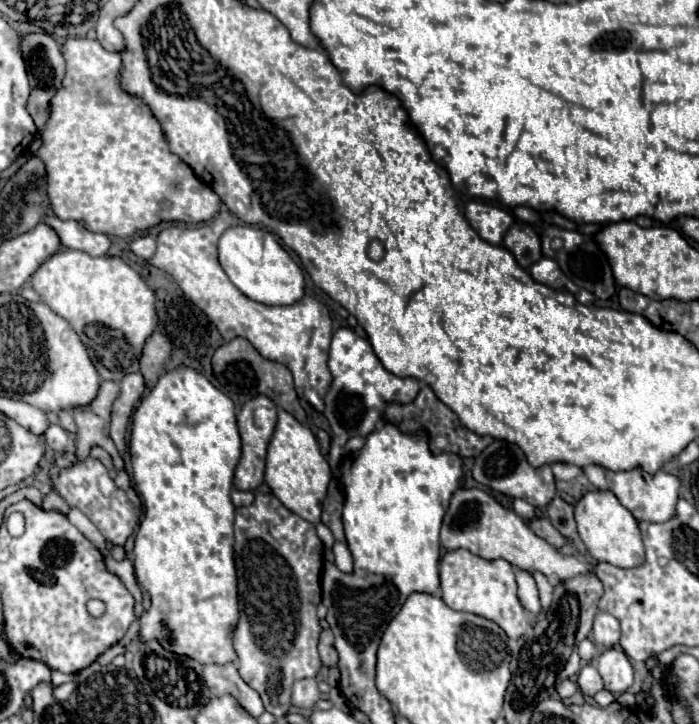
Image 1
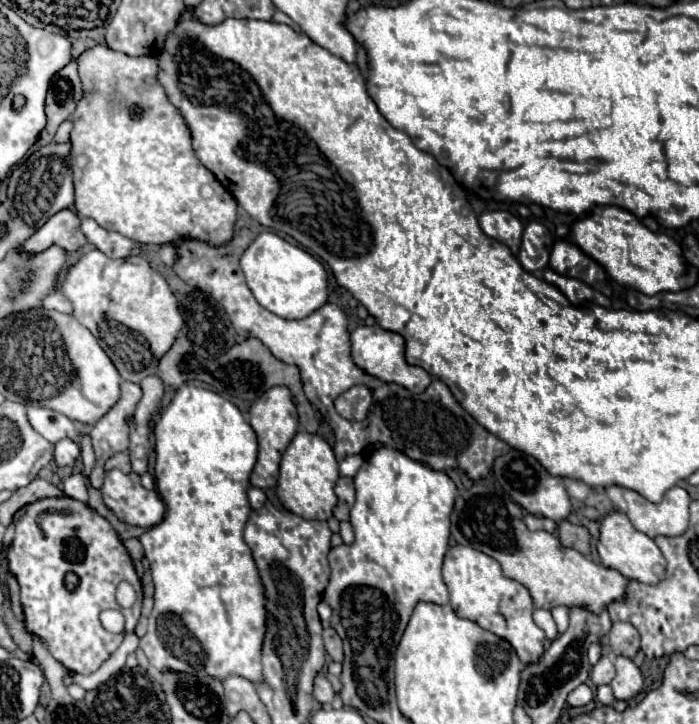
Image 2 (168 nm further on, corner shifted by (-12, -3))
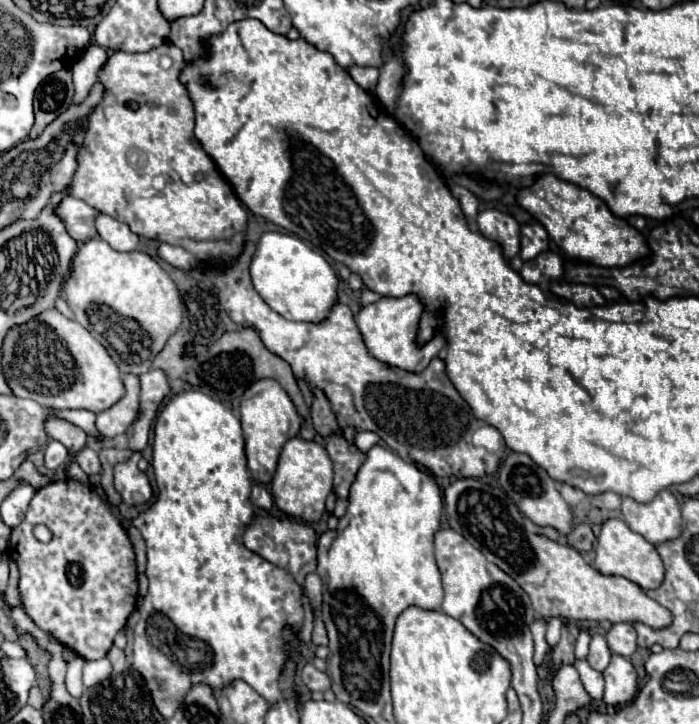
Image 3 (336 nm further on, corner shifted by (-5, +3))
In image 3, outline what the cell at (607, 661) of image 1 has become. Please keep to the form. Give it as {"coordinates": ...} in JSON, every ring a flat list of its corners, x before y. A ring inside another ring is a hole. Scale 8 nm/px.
{"coordinates":[[613,655,609,667,603,671,605,677,605,697,607,705,623,705,629,703,637,693,637,673,629,659,621,655]]}

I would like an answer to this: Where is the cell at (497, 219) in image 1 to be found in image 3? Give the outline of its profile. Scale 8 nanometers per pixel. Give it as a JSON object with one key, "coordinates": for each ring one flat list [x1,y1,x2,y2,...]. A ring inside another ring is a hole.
{"coordinates":[[485,209,483,213,479,213,477,223,481,235,497,241,503,247,507,259,519,253,519,223,511,215,497,209]]}

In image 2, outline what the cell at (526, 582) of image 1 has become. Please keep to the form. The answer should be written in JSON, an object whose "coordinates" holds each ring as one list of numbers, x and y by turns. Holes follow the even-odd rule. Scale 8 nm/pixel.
{"coordinates":[[536,609,536,611,534,611,534,621,536,621,536,625,546,633,546,637,548,637,550,641,558,637,558,629,556,629,556,623,554,623,550,611]]}

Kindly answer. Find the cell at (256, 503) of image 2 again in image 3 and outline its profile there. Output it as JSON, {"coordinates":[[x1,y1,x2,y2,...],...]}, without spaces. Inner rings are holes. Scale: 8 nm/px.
{"coordinates":[[254,484,251,489,250,499,255,508,269,511,273,505,273,497,264,485]]}

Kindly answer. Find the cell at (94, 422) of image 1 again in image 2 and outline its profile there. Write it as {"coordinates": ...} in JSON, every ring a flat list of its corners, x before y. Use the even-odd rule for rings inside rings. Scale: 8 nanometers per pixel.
{"coordinates":[[122,381,120,389,122,389,120,401,90,431,92,447,96,453,96,467,88,479,94,489,100,489,104,483,106,475,102,469,104,463,112,455,128,449,128,423,134,415,138,401,142,399,142,389,136,383]]}

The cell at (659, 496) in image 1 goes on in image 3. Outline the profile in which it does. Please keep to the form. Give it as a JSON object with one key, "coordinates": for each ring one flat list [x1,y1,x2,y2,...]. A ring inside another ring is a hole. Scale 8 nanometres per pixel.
{"coordinates":[[669,489,659,491,649,503,637,503,623,497,621,513,625,523,653,545,681,535,679,503]]}

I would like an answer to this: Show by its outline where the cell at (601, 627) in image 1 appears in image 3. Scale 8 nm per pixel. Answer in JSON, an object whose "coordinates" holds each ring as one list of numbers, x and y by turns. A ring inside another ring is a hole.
{"coordinates":[[615,623,609,631,607,631,607,645,613,653,623,655,623,657,631,657,633,651,637,649,637,633,633,629,631,623]]}

